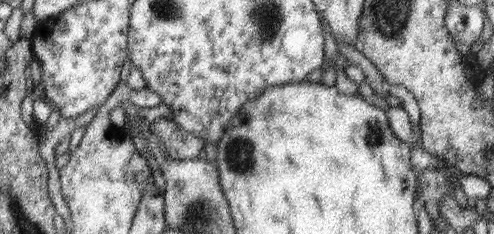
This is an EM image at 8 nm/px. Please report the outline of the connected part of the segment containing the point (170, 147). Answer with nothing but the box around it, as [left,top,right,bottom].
[151,118,206,159]

